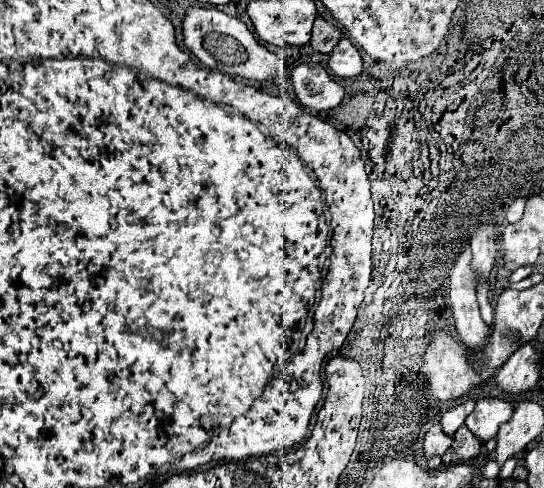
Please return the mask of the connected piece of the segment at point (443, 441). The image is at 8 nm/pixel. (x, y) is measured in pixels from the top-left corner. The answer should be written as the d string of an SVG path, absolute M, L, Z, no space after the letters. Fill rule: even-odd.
M437 423L437 425L433 425L433 427L427 431L427 435L425 435L425 447L423 447L423 453L425 453L425 457L443 455L443 453L449 449L451 443L453 443L453 437L445 435L443 429L441 429L441 425Z

